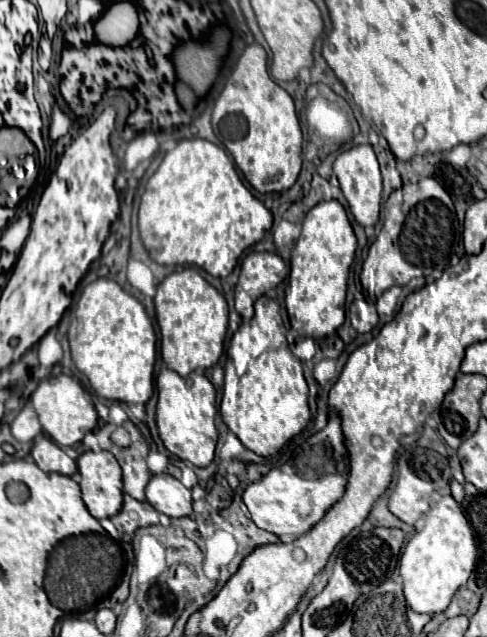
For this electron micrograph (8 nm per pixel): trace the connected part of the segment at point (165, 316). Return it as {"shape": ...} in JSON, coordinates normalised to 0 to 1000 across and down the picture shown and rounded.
{"shape":[[[380,419],[343,432],[318,460],[318,495],[331,523],[331,560],[347,579],[384,592],[396,582],[433,579],[458,554],[466,520],[466,473],[400,422]]]}

